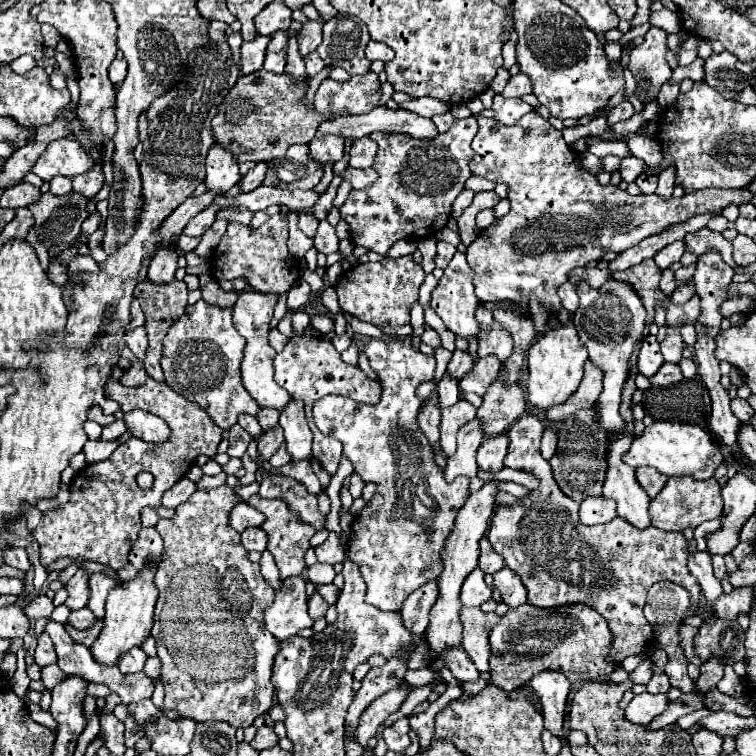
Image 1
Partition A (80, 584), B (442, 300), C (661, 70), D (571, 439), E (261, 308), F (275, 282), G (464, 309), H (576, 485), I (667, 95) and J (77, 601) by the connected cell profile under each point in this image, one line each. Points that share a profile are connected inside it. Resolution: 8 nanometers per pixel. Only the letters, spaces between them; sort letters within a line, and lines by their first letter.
A J
B G
C
D H
E
F
I

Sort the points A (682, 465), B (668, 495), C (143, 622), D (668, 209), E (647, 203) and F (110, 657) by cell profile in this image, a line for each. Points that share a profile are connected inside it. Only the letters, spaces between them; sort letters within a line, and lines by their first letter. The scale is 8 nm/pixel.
A
B
C F
D E

